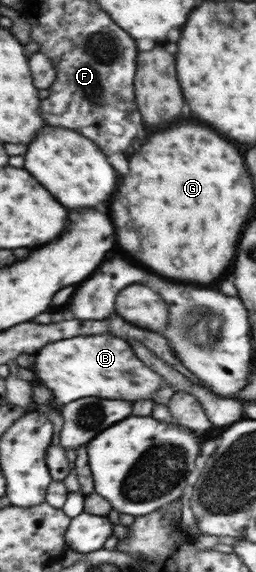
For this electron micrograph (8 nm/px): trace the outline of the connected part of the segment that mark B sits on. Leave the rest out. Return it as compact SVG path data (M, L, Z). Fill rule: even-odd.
M100 334L76 336L68 339L47 343L33 354L34 367L31 372L35 380L50 390L53 401L64 405L80 397L104 397L104 399L150 399L150 393L156 391L160 385L166 385L156 373L152 373L148 367L144 367L136 357L134 349L127 340L114 335Z

